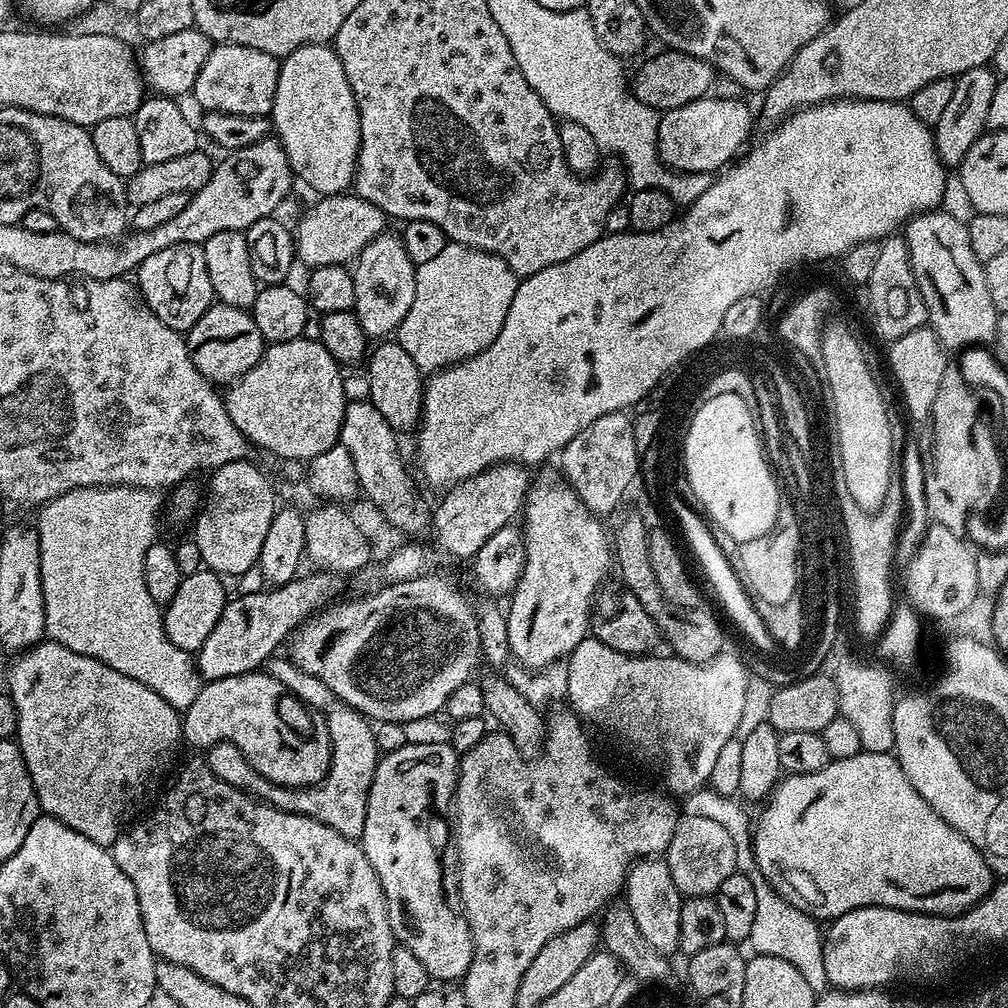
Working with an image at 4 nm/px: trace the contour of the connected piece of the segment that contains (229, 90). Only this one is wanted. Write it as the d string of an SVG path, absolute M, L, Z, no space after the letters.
M217 44L213 47L210 58L206 58L206 66L202 66L202 74L198 74L198 82L194 82L191 95L196 96L196 100L201 104L204 112L268 116L274 106L274 94L278 90L279 73L280 60L275 56L266 54L262 50L254 50L250 46Z

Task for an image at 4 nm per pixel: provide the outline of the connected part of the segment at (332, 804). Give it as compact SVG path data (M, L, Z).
M333 706L327 709L326 719L332 743L332 761L328 773L317 784L312 784L308 788L287 788L284 784L275 784L273 780L267 780L261 772L254 770L254 766L250 766L250 762L238 750L238 746L225 740L207 749L206 762L210 770L218 774L218 778L222 778L222 782L230 782L230 786L249 792L251 796L264 801L265 804L314 818L338 830L338 834L343 836L363 837L368 809L368 791L382 749L376 745L376 736L372 733L373 725L368 717L363 716L355 708Z

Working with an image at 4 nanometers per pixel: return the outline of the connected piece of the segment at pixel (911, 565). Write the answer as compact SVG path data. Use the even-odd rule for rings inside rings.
M935 522L925 527L919 540L916 553L909 558L908 565L904 568L907 603L921 617L955 621L956 616L973 601L978 591L978 566L973 545L961 533L946 530L946 526Z

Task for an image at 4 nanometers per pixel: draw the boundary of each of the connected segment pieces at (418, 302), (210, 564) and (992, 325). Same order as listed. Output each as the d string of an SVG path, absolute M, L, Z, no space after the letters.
M449 243L431 262L422 262L416 269L416 293L414 306L406 314L400 327L396 329L395 339L414 358L425 374L435 374L449 364L459 364L486 350L498 338L498 330L506 322L510 302L514 302L518 277L502 258L489 252L480 252L476 248L467 248L464 244Z
M248 460L224 464L211 476L206 499L194 520L194 539L205 565L211 571L225 577L240 576L257 567L262 542L266 542L266 530L270 530L278 501L272 493L271 482Z
M945 210L922 212L903 225L912 273L928 311L927 323L945 349L963 350L972 345L988 346L996 339L996 307L986 286L984 264L970 250L970 234L963 219Z

